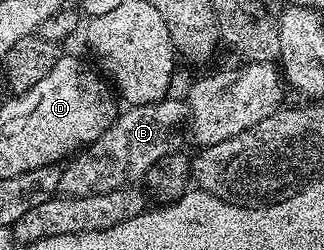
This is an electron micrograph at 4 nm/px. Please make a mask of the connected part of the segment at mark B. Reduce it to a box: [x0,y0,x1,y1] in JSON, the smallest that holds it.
[58,97,187,197]

